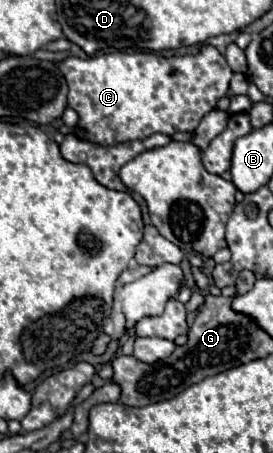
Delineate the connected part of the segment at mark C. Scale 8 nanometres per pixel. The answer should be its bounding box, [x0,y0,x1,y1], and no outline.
[59,44,233,146]

